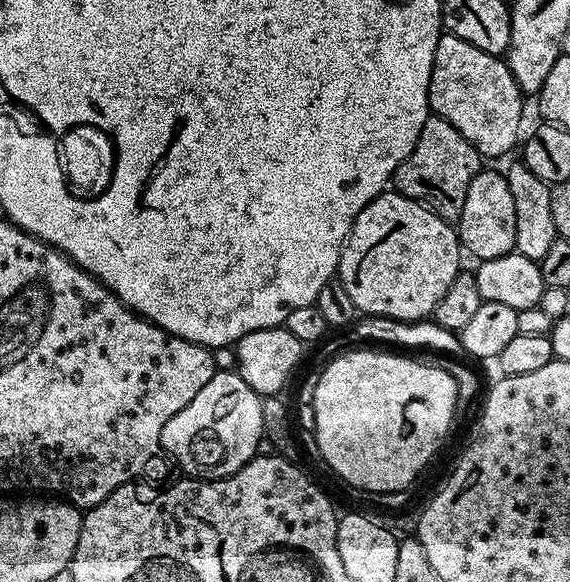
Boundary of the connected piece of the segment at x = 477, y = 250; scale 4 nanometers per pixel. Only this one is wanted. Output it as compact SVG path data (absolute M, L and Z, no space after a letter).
M481 169L466 189L466 205L458 220L458 238L461 248L476 261L493 259L509 254L516 245L516 218L514 196L510 193L507 174Z

